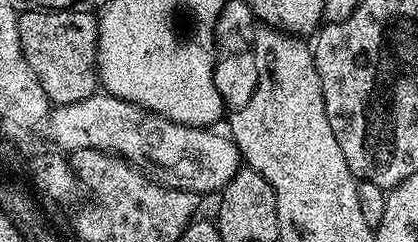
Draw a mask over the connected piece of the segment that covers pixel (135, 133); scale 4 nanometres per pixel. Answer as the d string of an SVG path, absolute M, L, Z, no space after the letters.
M99 90L93 96L84 98L80 102L57 105L48 117L48 129L50 136L55 140L59 149L67 153L76 150L100 150L101 152L113 152L115 156L121 156L127 160L133 168L139 168L141 172L156 184L163 184L165 188L175 188L185 192L221 193L222 189L232 182L239 168L243 167L244 161L237 145L229 135L222 136L218 130L210 128L193 128L187 124L177 124L163 116L157 116L138 104L127 100L121 100L111 96L105 90Z

